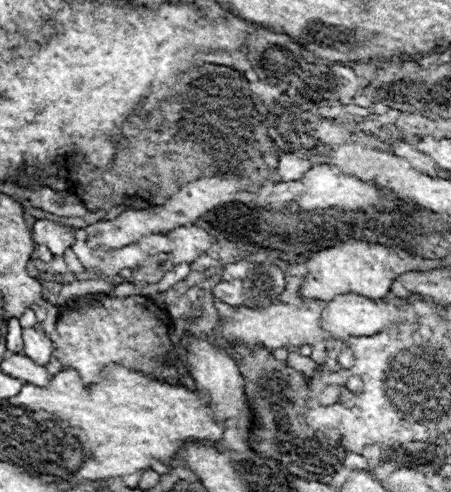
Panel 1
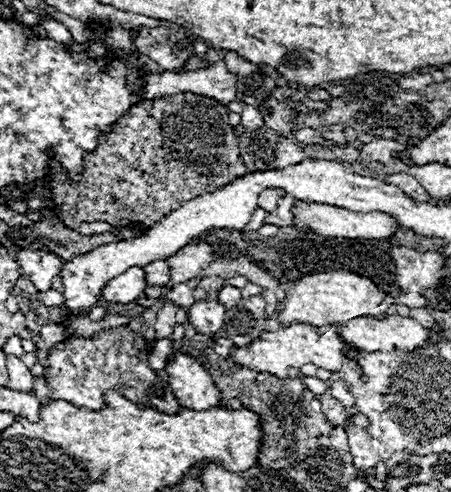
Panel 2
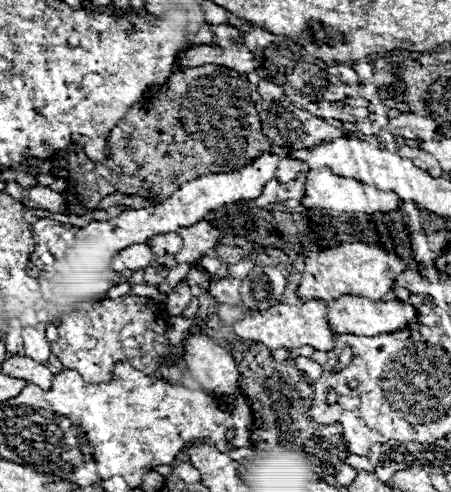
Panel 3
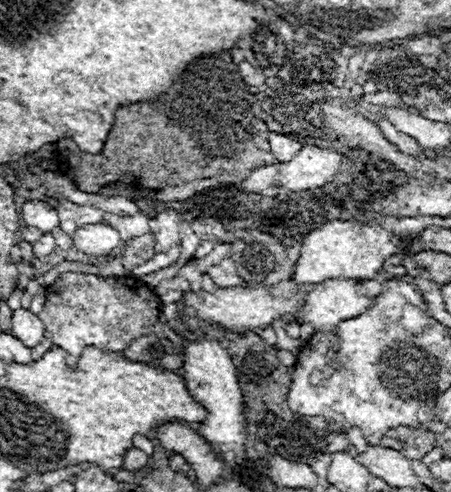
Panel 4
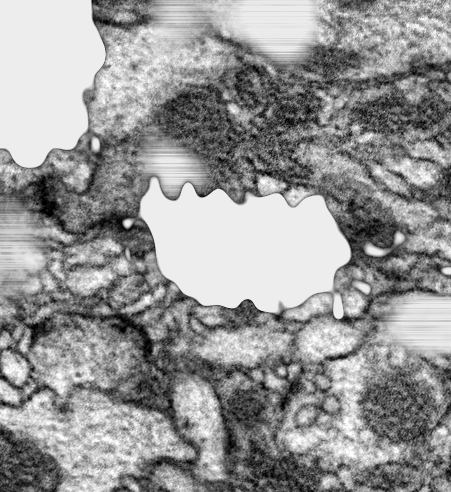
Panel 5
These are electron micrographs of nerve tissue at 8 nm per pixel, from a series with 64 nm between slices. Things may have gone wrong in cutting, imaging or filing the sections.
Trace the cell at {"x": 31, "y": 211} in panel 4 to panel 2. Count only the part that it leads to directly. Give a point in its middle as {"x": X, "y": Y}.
{"x": 43, "y": 267}

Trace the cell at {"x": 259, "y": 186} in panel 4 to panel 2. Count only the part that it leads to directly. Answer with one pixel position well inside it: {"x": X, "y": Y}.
{"x": 282, "y": 218}

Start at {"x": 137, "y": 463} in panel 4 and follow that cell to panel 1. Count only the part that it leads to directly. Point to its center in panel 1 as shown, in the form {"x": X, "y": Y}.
{"x": 150, "y": 479}

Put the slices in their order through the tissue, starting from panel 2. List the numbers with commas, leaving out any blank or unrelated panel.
2, 3, 1, 5, 4

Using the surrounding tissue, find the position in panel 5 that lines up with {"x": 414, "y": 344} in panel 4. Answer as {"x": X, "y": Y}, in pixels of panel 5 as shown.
{"x": 401, "y": 382}

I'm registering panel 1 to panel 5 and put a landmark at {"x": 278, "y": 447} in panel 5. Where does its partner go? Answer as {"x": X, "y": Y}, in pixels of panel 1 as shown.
{"x": 302, "y": 426}

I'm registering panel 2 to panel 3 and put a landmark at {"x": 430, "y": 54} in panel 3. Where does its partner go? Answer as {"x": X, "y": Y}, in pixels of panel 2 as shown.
{"x": 410, "y": 78}

